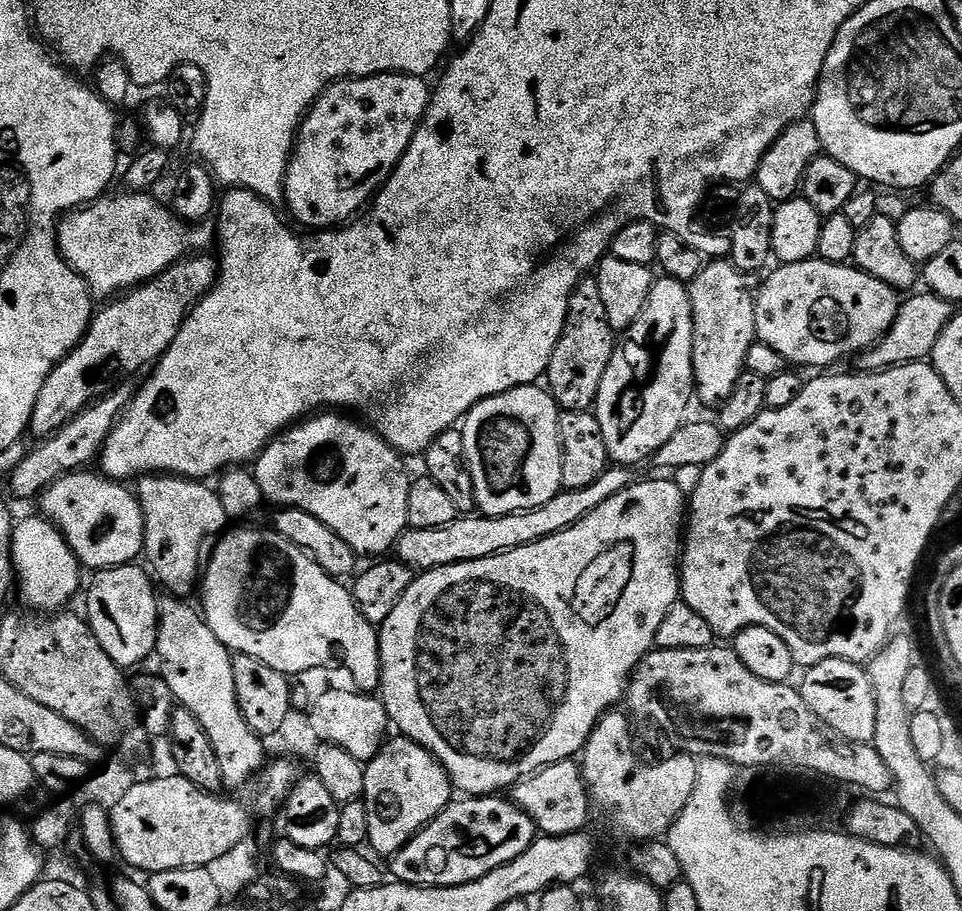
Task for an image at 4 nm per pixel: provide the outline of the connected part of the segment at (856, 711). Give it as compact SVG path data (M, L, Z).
M826 658L805 672L808 673L804 681L799 681L798 687L808 709L842 738L859 744L872 744L876 707L867 671L852 660Z

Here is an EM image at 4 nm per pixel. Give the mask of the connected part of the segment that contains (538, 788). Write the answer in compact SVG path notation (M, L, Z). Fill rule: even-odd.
M575 759L551 764L528 779L521 780L511 789L510 799L534 821L543 835L562 837L571 832L585 831L589 827L587 824L590 797L581 765Z

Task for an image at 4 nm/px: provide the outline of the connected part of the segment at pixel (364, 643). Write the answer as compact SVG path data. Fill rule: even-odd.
M240 526L237 532L228 530L223 533L215 541L216 549L212 552L212 561L207 561L206 567L202 572L202 592L204 588L204 608L202 607L202 615L204 620L210 626L210 630L214 630L214 634L218 638L218 642L226 645L229 652L235 654L250 654L250 658L258 658L262 662L266 662L266 666L274 666L274 670L284 673L289 678L300 676L303 672L312 672L315 668L320 668L323 664L328 664L337 656L344 663L346 671L352 675L352 680L357 684L355 687L361 693L372 694L380 687L380 634L377 625L371 624L365 616L358 610L355 600L352 599L352 593L347 587L343 588L341 581L335 576L326 574L326 570L322 570L322 566L318 566L318 562L314 562L303 552L298 546L294 546L294 542L290 542L286 538L282 538L275 532L264 528L244 528L248 526Z

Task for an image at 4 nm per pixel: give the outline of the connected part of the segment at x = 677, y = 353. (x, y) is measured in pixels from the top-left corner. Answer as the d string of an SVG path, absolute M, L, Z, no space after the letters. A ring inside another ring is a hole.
M665 275L653 279L652 289L646 298L646 306L642 306L642 314L638 314L638 318L632 323L626 335L617 343L614 354L610 358L610 366L606 366L606 374L602 374L602 386L596 395L594 411L598 418L598 426L602 426L602 438L606 438L608 458L613 465L633 466L632 464L640 464L643 460L651 461L655 457L656 452L662 450L662 446L666 446L666 442L670 442L671 436L678 434L678 430L686 423L687 416L684 415L688 412L688 403L694 400L694 385L696 382L694 366L692 365L693 334L694 322L692 321L692 303L688 293L688 284L683 280L675 280Z

